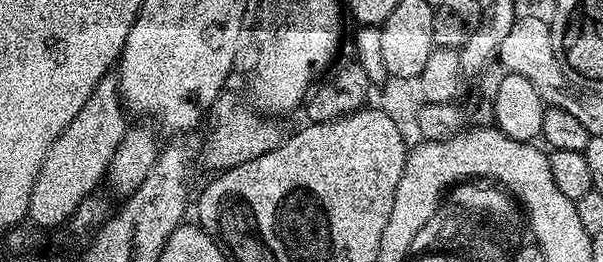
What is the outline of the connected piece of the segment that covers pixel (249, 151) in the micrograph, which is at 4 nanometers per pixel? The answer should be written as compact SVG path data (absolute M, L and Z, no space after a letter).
M229 92L219 94L210 105L204 118L206 139L202 142L202 150L200 146L200 158L202 154L202 162L210 172L231 170L248 160L256 160L256 156L264 156L282 143L284 131L274 123L277 121L247 106L234 106L234 98Z

